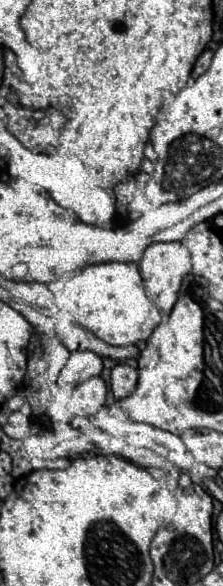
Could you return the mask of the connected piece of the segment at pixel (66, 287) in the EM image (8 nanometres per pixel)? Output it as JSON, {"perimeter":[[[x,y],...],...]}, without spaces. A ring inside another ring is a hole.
{"perimeter":[[[133,262],[91,264],[74,275],[66,272],[45,286],[51,292],[51,300],[61,320],[67,322],[71,315],[77,324],[113,346],[131,346],[147,340],[161,322],[161,312],[149,300],[139,268]]]}

